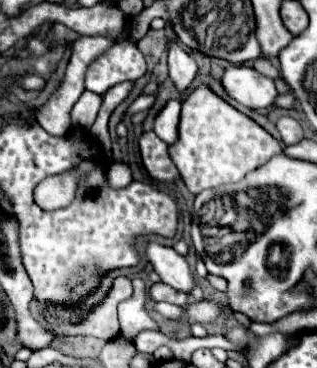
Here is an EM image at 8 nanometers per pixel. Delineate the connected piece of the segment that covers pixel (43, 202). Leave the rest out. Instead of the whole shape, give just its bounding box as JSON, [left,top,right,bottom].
[34,172,77,210]

